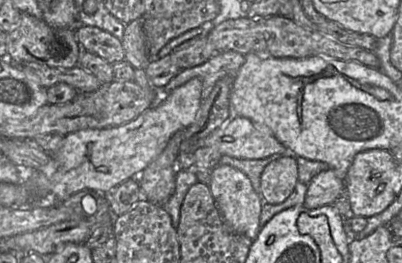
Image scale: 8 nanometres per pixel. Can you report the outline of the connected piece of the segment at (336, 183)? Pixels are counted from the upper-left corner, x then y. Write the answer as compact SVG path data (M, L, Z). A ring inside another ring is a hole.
M334 170L321 171L307 185L303 206L306 209L317 209L333 203L345 193L344 181L337 177Z

